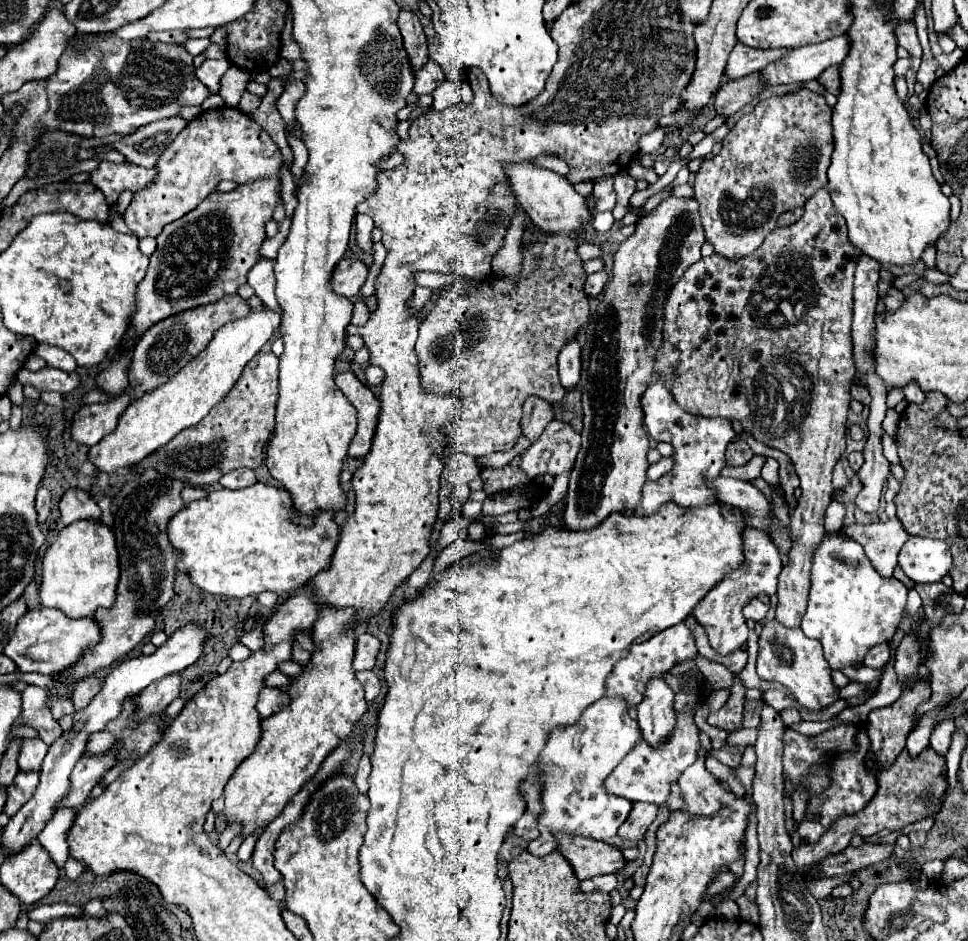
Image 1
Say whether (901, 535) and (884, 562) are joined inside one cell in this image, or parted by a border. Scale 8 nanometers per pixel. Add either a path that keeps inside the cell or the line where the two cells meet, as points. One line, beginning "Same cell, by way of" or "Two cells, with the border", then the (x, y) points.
Same cell, by way of (889, 548)

